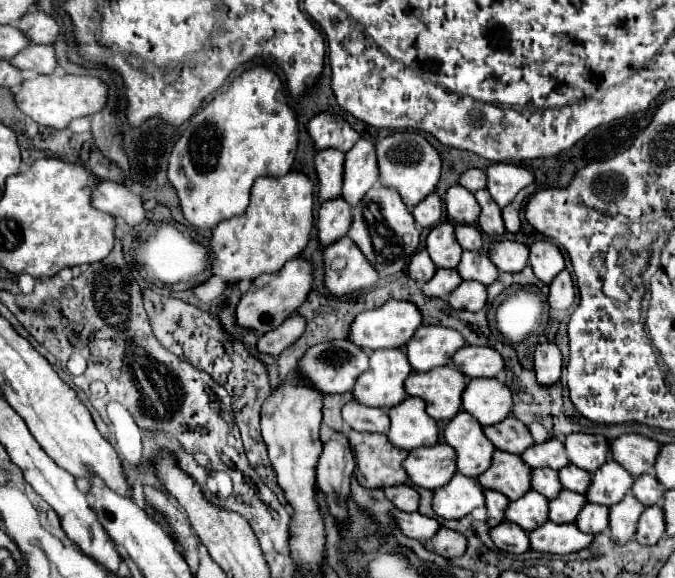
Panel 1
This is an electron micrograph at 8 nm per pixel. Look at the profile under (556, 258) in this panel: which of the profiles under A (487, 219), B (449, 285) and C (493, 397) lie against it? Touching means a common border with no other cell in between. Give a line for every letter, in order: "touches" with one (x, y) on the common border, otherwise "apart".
A: apart
B: apart
C: apart

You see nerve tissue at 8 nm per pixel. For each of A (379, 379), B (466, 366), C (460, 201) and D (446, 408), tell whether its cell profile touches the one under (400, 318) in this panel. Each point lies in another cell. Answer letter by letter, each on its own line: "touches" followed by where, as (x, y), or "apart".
A: touches (386, 348)
B: apart
C: apart
D: apart

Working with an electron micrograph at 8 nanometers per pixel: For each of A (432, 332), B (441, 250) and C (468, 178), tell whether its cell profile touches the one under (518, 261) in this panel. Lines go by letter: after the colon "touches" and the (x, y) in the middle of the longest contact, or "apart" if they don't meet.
A: apart
B: apart
C: apart

